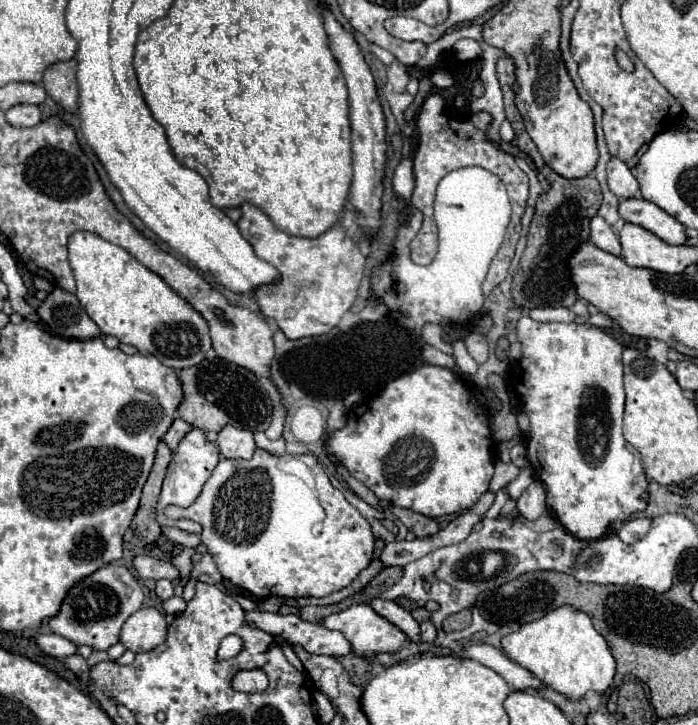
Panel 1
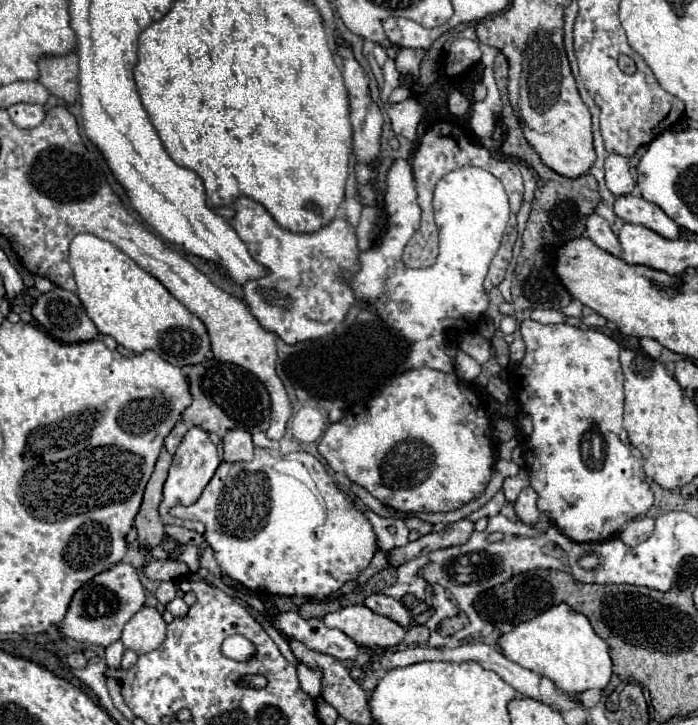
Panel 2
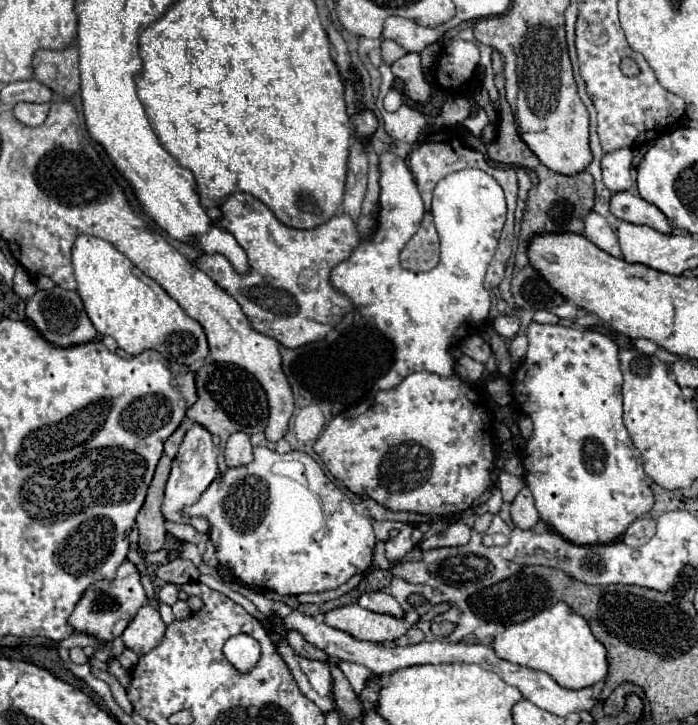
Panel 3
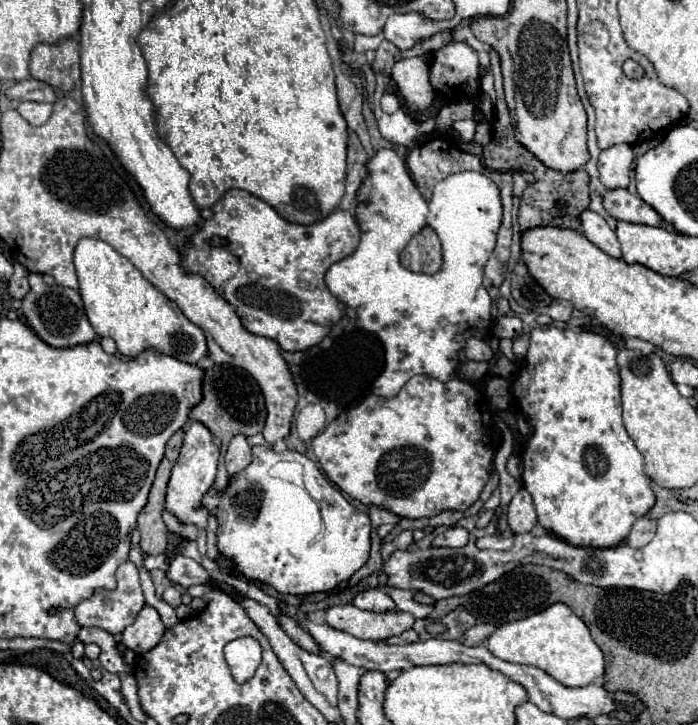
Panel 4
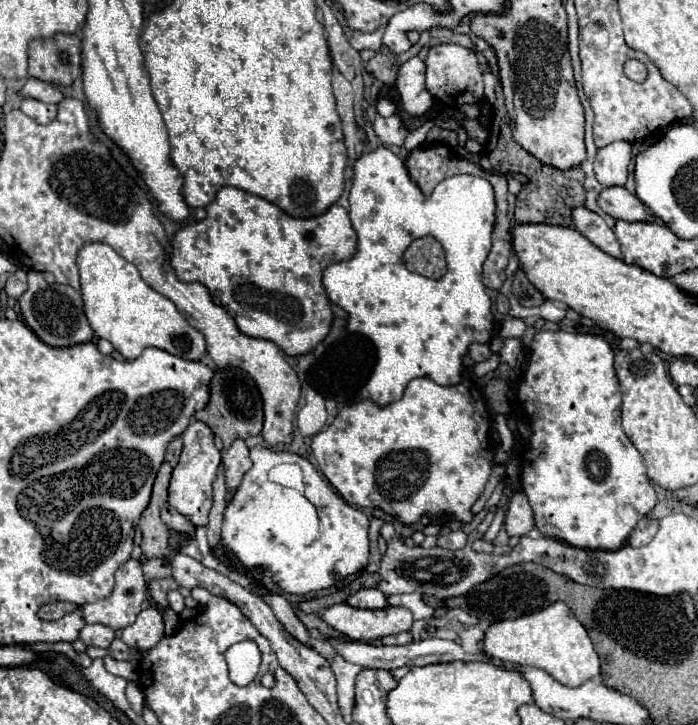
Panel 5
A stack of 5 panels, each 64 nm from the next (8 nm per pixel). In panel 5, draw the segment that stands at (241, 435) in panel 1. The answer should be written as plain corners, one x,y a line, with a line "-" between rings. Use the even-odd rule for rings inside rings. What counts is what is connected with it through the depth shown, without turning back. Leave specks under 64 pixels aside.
234,440
234,444
222,452
222,464
224,464
224,476
226,476
226,488
228,498
236,494
236,488
240,486
244,474
252,468
252,460
248,456
248,448
244,440

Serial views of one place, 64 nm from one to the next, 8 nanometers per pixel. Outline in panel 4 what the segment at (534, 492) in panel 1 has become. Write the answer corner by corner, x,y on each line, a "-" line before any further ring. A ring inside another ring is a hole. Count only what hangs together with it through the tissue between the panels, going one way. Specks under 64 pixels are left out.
518,490
508,506
508,526
514,534
530,532
536,524
536,510
532,496
526,490

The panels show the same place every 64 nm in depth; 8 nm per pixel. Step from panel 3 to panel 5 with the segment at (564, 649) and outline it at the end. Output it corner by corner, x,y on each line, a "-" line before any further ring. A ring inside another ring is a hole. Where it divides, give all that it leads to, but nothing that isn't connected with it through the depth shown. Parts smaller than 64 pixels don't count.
554,602
516,620
494,622
484,634
484,652
504,664
542,668
564,686
580,686
600,674
600,660
588,632
564,602

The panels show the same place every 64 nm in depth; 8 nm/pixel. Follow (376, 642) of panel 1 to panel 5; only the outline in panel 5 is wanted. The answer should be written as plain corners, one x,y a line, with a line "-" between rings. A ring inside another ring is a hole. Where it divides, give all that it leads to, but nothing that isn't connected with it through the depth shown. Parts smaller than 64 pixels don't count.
336,604
324,610
322,620
340,634
366,642
388,634
408,632
412,628
412,612
404,606
388,606
380,610
360,610
348,604

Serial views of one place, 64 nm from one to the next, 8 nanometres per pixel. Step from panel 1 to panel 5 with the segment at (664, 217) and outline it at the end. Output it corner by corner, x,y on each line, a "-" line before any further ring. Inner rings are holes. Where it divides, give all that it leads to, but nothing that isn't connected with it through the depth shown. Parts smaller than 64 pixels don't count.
624,186
604,188
598,196
598,206
616,220
628,220
628,222
654,220
654,216
646,210
646,206

